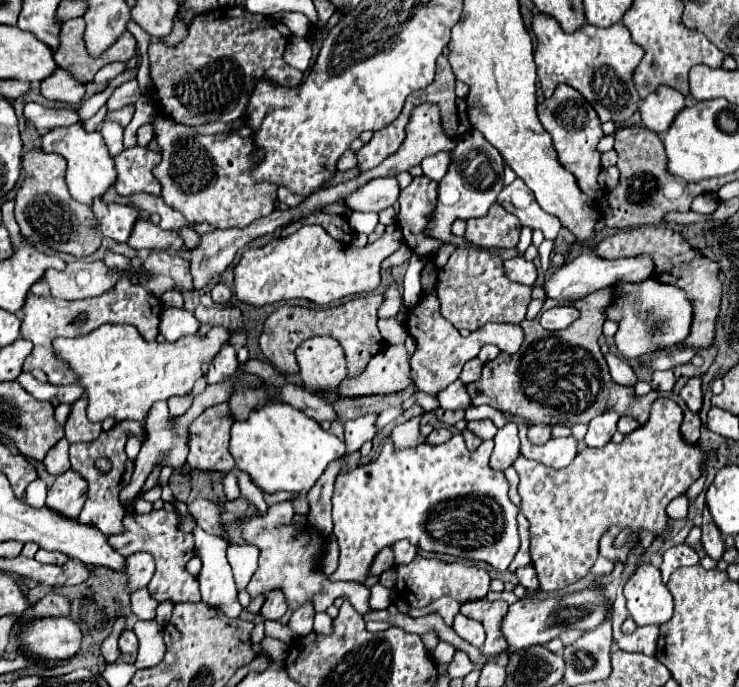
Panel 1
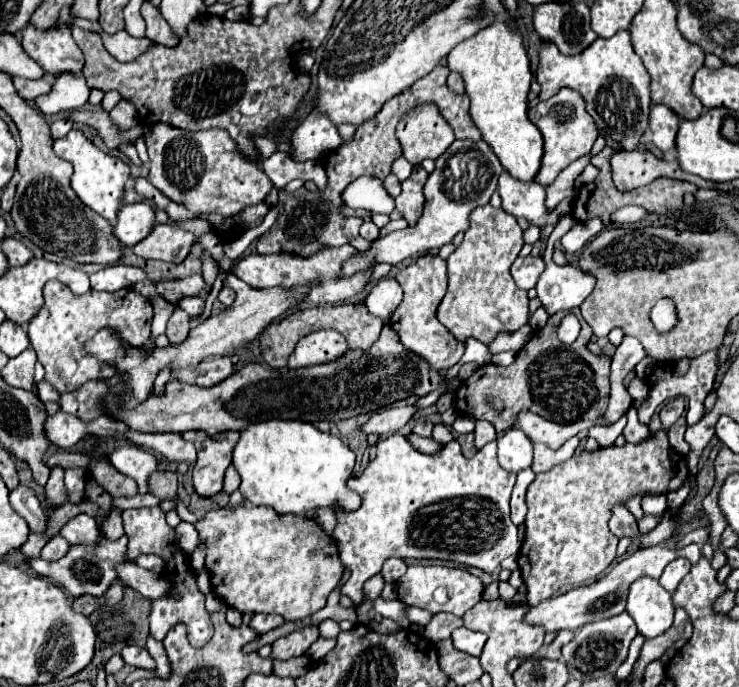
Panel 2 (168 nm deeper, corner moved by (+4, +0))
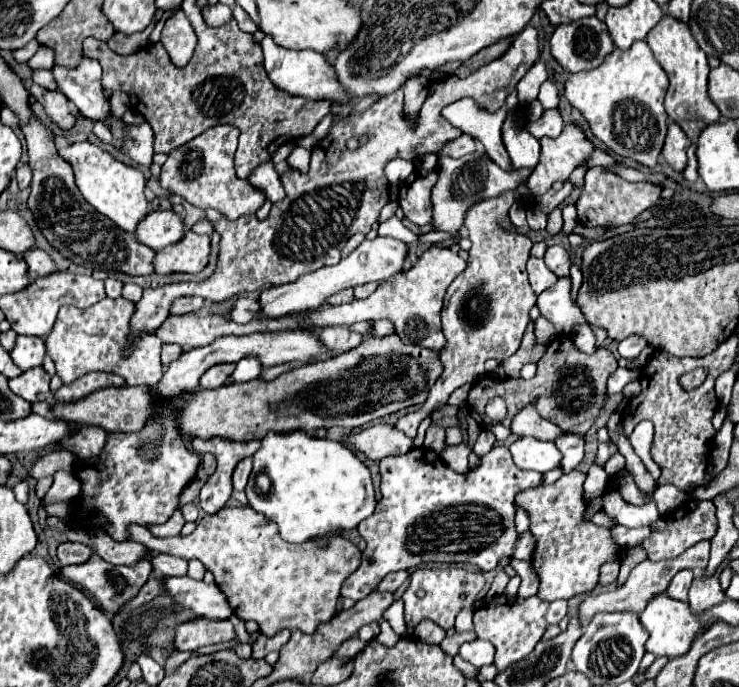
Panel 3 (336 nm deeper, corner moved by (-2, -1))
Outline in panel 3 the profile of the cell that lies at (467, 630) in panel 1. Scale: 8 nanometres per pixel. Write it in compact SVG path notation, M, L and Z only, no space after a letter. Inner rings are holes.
M482 639L462 643L460 657L464 661L470 661L476 669L480 669L482 665L490 665L494 661L494 645L490 645L490 641L482 641Z

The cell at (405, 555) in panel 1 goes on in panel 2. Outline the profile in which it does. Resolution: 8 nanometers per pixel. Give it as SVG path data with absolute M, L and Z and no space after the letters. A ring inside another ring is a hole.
M390 558L388 562L384 562L384 568L380 574L386 582L396 582L404 572L406 572L406 562L400 558Z

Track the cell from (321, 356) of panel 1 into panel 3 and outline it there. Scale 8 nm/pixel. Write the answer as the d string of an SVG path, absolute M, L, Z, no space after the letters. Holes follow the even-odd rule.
M324 327L320 333L320 341L326 349L326 353L344 353L346 349L352 349L354 345L358 345L358 341L362 341L362 335L350 331L348 327Z

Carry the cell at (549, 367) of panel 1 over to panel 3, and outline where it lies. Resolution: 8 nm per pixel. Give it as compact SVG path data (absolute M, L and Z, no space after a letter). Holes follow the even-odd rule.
M558 335L552 343L546 345L546 353L536 365L538 371L532 379L514 379L514 377L498 379L494 375L484 375L480 381L476 381L466 401L470 415L480 425L484 425L484 407L488 399L502 397L508 405L508 417L504 421L504 427L510 427L514 415L532 401L536 401L536 411L544 419L560 425L560 429L568 433L584 435L594 425L602 405L606 403L606 379L610 377L610 373L618 369L616 357L608 349L600 347L596 349L596 353L586 355L574 347L570 335Z

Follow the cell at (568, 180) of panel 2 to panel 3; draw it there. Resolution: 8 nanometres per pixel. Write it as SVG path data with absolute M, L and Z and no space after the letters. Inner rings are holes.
M552 245L546 249L546 255L544 255L544 263L558 275L568 275L568 269L570 269L570 257L566 253L564 247L560 245Z

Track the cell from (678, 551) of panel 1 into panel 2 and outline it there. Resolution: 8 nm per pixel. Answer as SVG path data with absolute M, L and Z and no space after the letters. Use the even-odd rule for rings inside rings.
M676 558L676 560L672 560L672 562L664 568L664 572L662 572L662 576L660 576L660 584L662 584L670 594L674 594L676 588L678 588L678 584L680 584L680 580L690 572L690 566L692 566L692 564L688 564L686 558Z

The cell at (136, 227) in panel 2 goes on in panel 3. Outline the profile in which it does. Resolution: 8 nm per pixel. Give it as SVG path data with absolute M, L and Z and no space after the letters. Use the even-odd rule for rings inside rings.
M150 211L136 227L134 235L140 243L150 249L164 249L174 241L182 239L186 227L182 225L182 217L174 211Z

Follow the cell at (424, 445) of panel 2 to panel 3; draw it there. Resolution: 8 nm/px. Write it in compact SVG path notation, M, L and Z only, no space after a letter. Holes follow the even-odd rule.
M460 443L460 445L452 445L452 447L444 447L444 451L440 453L442 461L458 471L458 473L466 473L468 471L468 455L470 455L470 449L466 447L466 443Z

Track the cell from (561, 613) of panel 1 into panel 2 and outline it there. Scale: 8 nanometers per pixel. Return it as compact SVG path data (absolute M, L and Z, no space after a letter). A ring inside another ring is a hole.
M688 544L688 546L680 548L680 550L672 550L672 548L666 548L666 546L652 546L652 548L636 550L628 558L624 558L622 562L614 564L614 568L604 578L600 578L598 582L594 582L590 586L572 588L572 590L568 590L568 592L564 592L560 596L544 600L542 604L538 604L534 608L528 608L526 622L530 622L530 624L542 624L546 628L546 632L552 632L552 630L562 630L562 628L578 630L578 628L582 628L582 626L586 626L590 622L616 616L616 614L620 614L620 612L626 610L628 588L630 588L630 584L634 580L638 580L640 576L660 578L660 574L664 572L666 564L670 560L676 560L676 558L686 558L692 564L696 564L698 558L700 558L700 546L698 544Z

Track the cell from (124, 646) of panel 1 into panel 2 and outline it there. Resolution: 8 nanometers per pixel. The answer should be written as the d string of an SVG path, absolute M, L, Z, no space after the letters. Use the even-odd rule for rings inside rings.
M126 646L122 650L122 658L128 666L134 666L134 668L144 668L144 670L154 670L156 668L156 662L148 654L148 650L140 648L140 646Z

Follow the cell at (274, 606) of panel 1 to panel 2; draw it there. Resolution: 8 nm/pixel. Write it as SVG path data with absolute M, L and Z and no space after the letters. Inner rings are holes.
M254 614L252 620L250 620L250 628L254 628L258 636L266 634L266 632L270 632L270 630L274 630L274 628L278 628L282 624L284 624L284 620L278 614L268 614L268 616Z

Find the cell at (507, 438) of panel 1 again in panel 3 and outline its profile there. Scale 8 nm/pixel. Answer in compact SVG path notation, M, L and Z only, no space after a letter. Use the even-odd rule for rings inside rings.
M520 437L508 449L518 469L532 469L538 473L556 469L562 459L552 441L538 441L534 437Z

